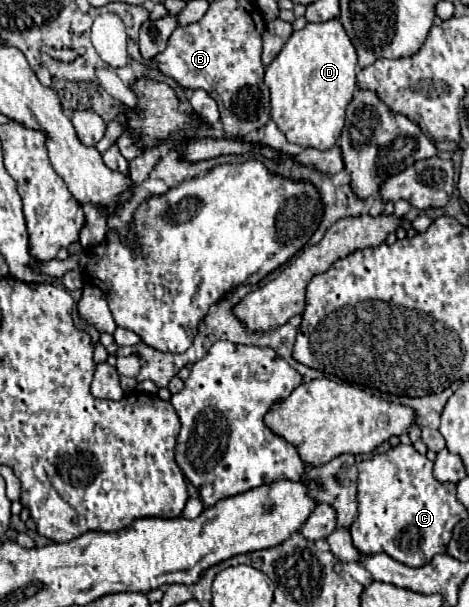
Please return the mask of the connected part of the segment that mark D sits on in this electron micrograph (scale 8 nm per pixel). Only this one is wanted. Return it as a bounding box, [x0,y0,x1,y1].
[265,18,357,150]

